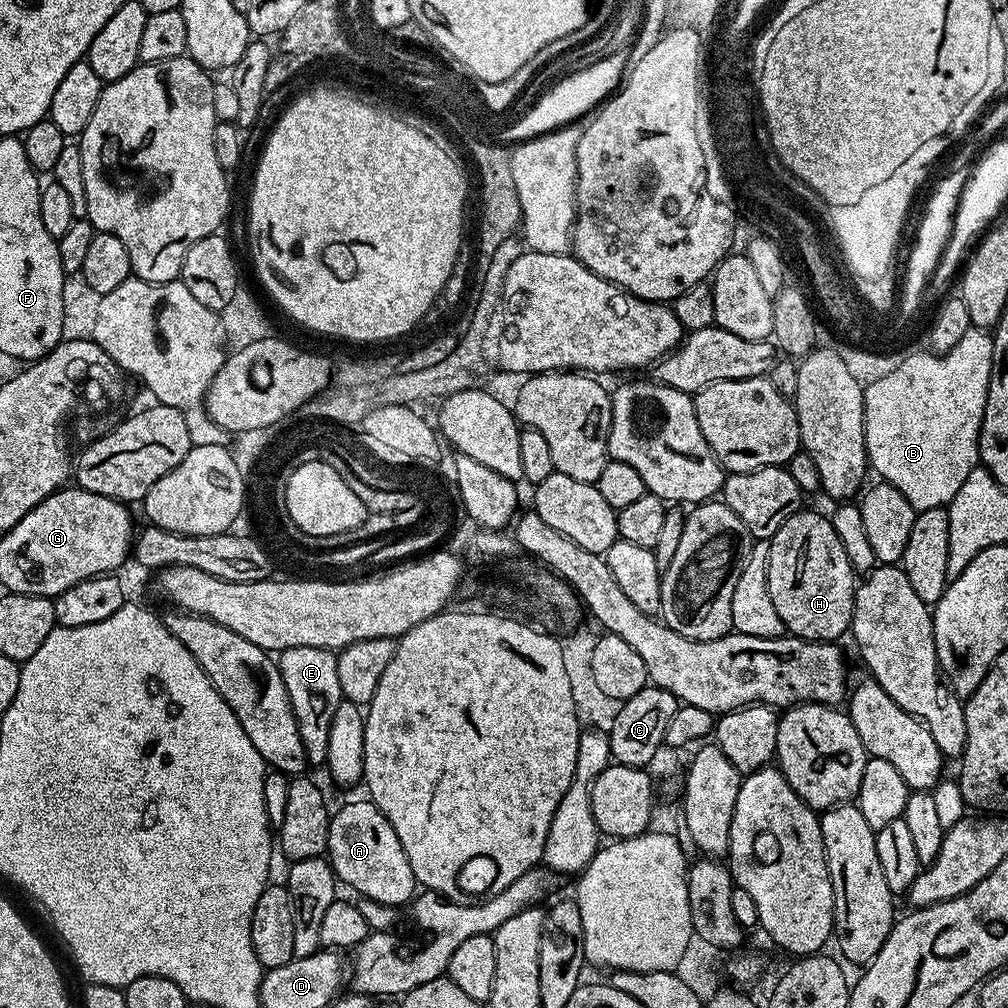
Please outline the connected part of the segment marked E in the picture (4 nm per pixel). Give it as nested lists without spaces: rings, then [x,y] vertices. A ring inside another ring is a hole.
[[[298,646],[279,653],[278,663],[282,682],[286,682],[286,694],[290,694],[290,706],[298,722],[298,734],[308,755],[309,765],[324,764],[326,742],[330,742],[330,722],[334,722],[334,710],[344,699],[338,682],[337,653],[326,648]]]

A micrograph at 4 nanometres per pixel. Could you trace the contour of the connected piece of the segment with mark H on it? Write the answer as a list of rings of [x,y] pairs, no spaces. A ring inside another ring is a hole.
[[[801,510],[795,512],[768,541],[768,589],[770,602],[774,602],[774,610],[778,610],[778,618],[782,618],[785,629],[802,640],[818,640],[836,642],[840,635],[847,633],[852,627],[852,611],[855,608],[857,573],[850,566],[850,558],[846,558],[846,550],[842,550],[842,542],[838,542],[838,534],[834,534],[834,526],[827,515],[819,516],[816,512]]]

